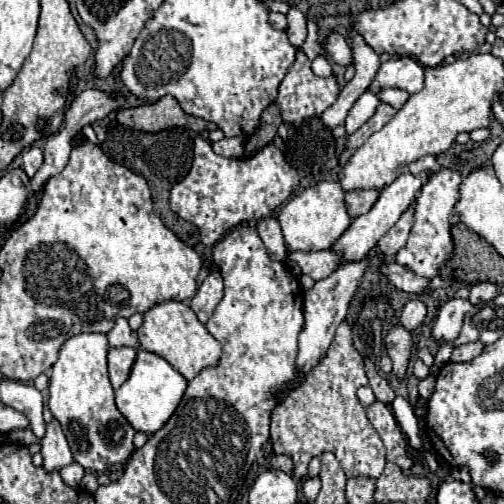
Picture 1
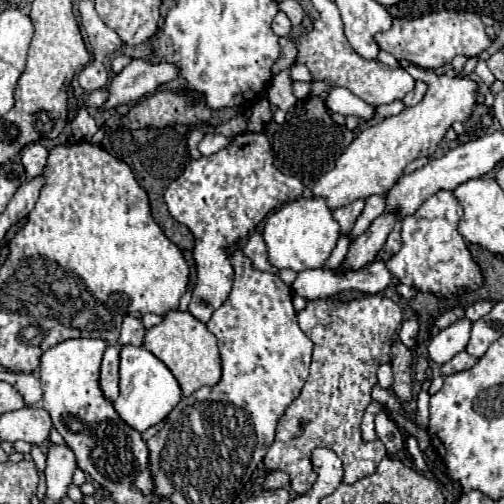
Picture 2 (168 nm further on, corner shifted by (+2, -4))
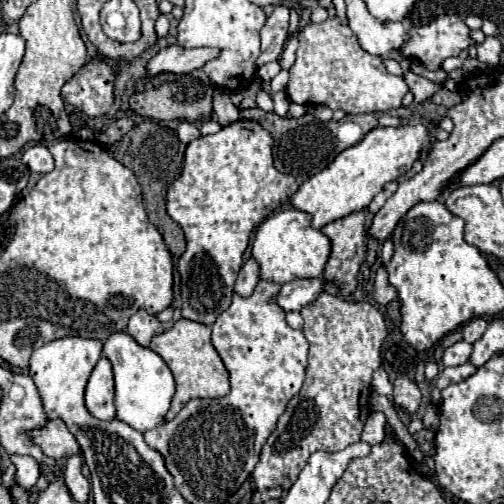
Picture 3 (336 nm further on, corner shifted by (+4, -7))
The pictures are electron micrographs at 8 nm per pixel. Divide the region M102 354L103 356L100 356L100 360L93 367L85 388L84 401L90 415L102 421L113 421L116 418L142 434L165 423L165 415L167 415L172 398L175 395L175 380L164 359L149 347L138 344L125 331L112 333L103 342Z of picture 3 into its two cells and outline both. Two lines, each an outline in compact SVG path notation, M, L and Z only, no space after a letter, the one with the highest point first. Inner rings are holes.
M125 331L112 333L103 342L102 354L112 365L116 419L144 434L165 423L175 395L175 380L168 364L149 347L143 347Z
M104 356L93 367L85 388L85 406L92 417L113 421L116 417L112 365Z

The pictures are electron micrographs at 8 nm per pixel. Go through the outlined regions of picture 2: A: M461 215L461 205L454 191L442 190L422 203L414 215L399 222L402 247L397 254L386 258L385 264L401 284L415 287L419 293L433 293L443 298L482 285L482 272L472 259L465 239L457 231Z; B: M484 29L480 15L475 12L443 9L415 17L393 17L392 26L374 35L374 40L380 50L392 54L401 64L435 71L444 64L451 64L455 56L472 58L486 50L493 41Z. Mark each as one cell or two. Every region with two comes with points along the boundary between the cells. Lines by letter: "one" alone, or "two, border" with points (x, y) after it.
A: one
B: one

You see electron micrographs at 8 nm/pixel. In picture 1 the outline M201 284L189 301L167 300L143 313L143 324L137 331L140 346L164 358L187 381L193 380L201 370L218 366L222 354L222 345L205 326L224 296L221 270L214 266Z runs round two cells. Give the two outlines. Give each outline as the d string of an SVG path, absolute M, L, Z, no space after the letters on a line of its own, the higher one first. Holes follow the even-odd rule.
M214 266L201 284L196 295L189 299L189 306L198 320L206 325L224 296L224 279L221 270Z
M167 300L154 305L143 316L143 324L137 331L140 346L164 358L187 381L193 380L201 370L219 365L222 345L198 320L189 301Z

